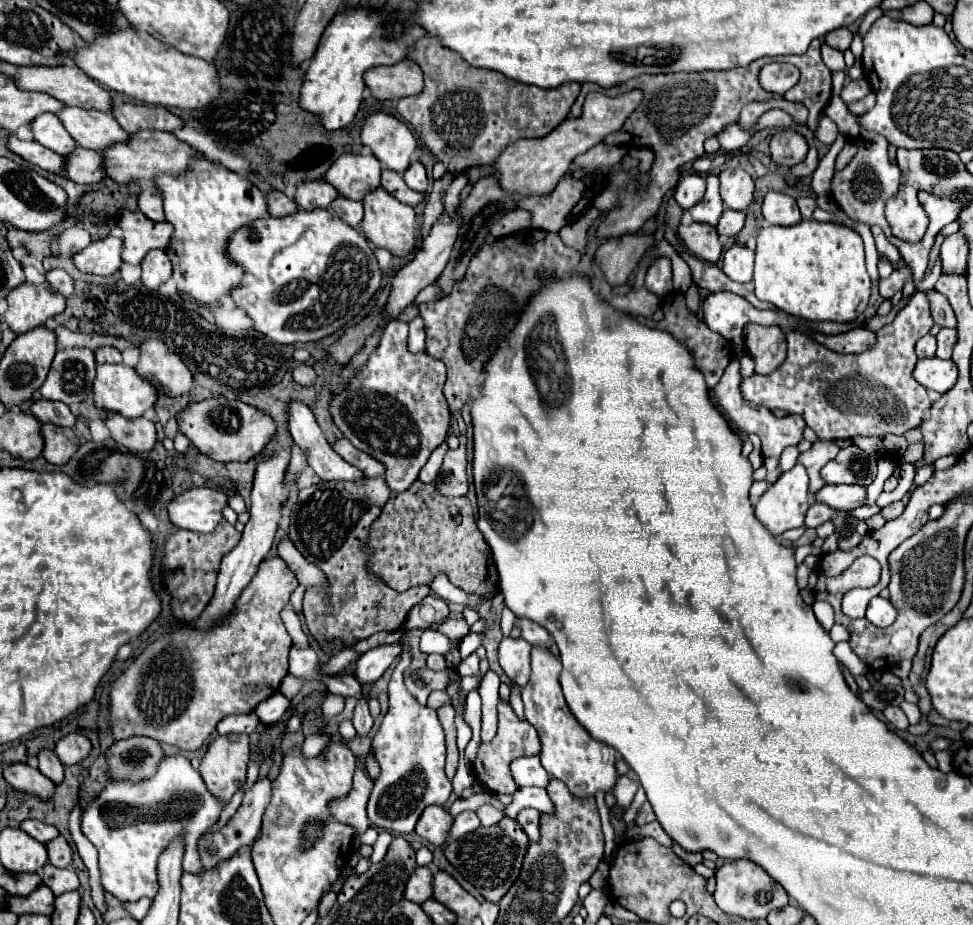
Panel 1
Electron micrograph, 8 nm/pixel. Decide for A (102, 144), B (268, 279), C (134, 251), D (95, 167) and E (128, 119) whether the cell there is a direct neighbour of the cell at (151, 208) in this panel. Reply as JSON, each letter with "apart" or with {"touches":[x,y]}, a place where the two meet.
{"A":"apart","B":"apart","C":{"touches":[149,217]},"D":"apart","E":"apart"}

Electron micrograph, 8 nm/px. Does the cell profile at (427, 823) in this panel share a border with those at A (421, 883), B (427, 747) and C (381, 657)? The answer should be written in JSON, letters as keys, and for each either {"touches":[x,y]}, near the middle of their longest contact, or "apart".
{"A":"apart","B":{"touches":[423,810]},"C":"apart"}

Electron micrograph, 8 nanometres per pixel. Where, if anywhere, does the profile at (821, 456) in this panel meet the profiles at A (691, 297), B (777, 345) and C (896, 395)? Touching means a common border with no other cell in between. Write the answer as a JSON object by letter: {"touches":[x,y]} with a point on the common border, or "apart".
{"A":"apart","B":"apart","C":{"touches":[827,440]}}

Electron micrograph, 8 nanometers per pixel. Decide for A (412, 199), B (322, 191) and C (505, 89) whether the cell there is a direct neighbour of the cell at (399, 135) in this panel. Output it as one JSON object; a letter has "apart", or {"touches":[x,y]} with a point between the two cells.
{"A":{"touches":[394,170]},"B":"apart","C":{"touches":[412,130]}}

